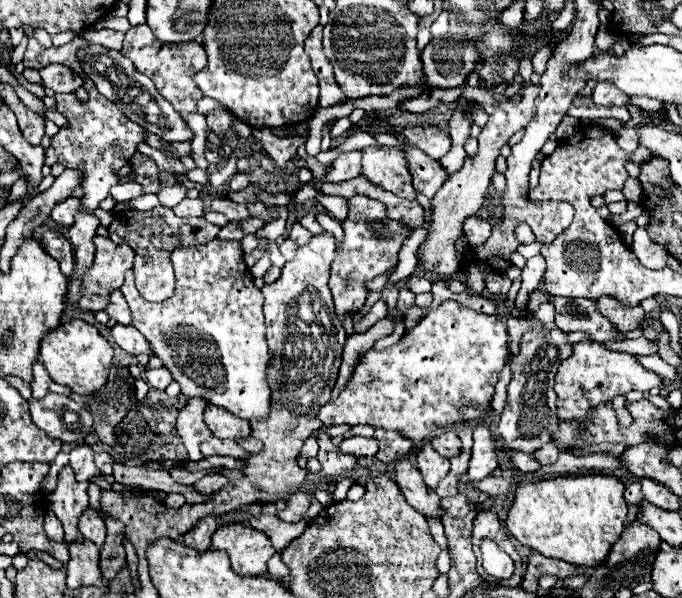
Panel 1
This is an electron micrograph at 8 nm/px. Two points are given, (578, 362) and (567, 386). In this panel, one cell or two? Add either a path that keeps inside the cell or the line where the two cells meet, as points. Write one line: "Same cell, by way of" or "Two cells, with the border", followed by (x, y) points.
Same cell, by way of (568, 374)

